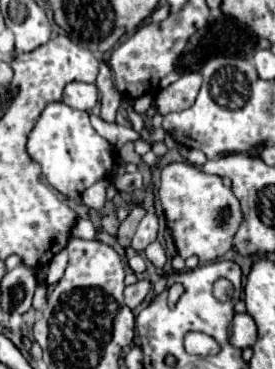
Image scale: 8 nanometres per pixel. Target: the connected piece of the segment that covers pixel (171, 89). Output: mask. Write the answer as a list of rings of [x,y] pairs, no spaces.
[[[198,71],[183,73],[175,83],[171,83],[169,87],[161,89],[155,95],[155,99],[153,99],[153,103],[145,115],[153,117],[153,115],[167,115],[173,111],[189,109],[195,103],[201,81],[203,79],[201,79],[201,73]]]

